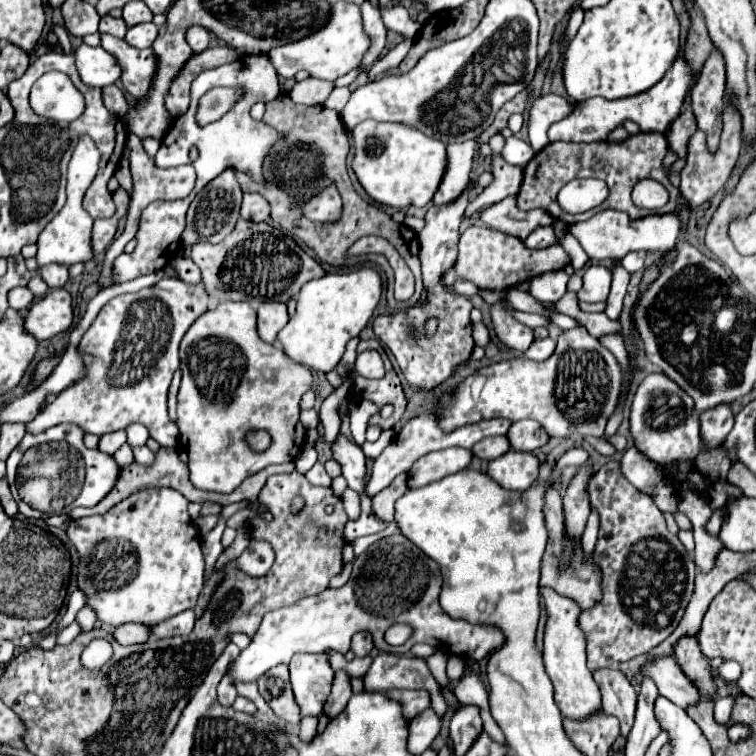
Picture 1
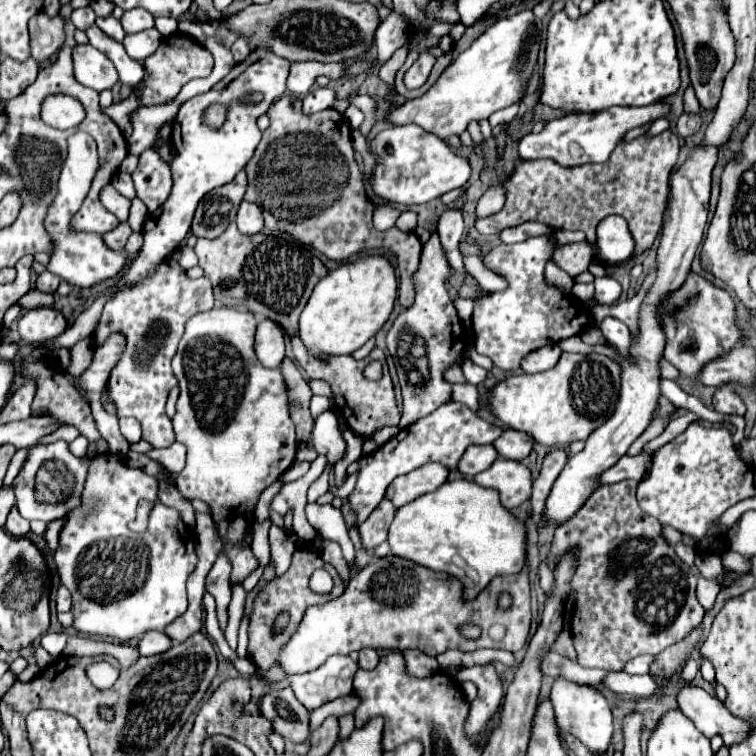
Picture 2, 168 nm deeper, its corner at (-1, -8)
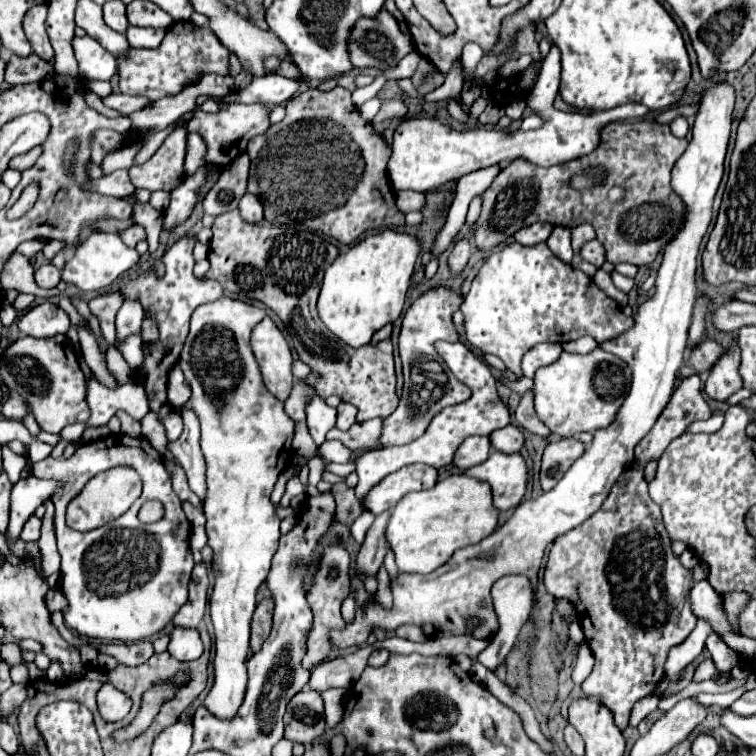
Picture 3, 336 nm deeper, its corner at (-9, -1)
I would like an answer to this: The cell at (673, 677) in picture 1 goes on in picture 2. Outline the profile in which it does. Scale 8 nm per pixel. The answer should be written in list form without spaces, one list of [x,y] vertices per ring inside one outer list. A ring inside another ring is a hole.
[[[695,685],[681,687],[677,701],[681,713],[689,717],[705,737],[711,739],[715,735],[721,735],[727,747],[745,741],[749,733],[755,729],[749,721],[731,715],[715,695],[711,697],[707,691]]]

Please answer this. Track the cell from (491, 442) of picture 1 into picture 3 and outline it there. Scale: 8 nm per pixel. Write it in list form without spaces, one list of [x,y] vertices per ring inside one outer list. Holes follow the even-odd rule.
[[[467,438],[467,442],[463,442],[463,446],[459,446],[459,450],[455,452],[453,464],[461,470],[469,470],[471,466],[483,464],[489,458],[489,452],[491,452],[489,438]]]

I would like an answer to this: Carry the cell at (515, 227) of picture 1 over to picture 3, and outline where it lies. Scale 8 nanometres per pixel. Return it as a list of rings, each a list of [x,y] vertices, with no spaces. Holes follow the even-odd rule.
[[[531,224],[531,226],[525,226],[523,230],[519,230],[519,234],[515,234],[515,240],[523,246],[533,246],[537,242],[545,242],[551,234],[553,226],[551,224]]]

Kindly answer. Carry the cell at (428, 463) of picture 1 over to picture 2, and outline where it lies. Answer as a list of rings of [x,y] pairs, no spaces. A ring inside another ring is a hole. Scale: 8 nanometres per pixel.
[[[423,465],[423,469],[395,477],[395,481],[387,487],[385,497],[393,501],[395,507],[407,505],[411,499],[439,489],[447,481],[447,475],[449,471],[443,469],[443,465]]]

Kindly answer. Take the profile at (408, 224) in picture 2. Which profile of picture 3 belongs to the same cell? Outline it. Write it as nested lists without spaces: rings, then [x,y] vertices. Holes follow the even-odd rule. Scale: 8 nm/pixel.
[[[411,190],[397,192],[397,208],[399,208],[403,214],[415,212],[415,210],[423,210],[425,204],[427,204],[427,198],[425,198],[425,194],[421,194],[421,192],[411,192]]]

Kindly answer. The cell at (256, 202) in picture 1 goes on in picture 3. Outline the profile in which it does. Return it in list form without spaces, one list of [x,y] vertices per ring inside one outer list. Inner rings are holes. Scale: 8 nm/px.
[[[245,194],[239,202],[239,212],[241,212],[241,218],[249,224],[257,224],[263,220],[263,206],[259,202],[259,198],[255,198],[255,194]]]

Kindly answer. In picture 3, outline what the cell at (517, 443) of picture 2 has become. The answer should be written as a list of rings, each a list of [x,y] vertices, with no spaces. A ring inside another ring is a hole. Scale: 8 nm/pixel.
[[[509,424],[509,426],[501,428],[501,430],[495,430],[495,432],[489,436],[489,440],[491,440],[491,446],[493,446],[495,450],[505,452],[505,454],[519,452],[519,450],[523,448],[523,444],[525,444],[523,430],[517,428],[517,426],[513,426],[513,424]]]

